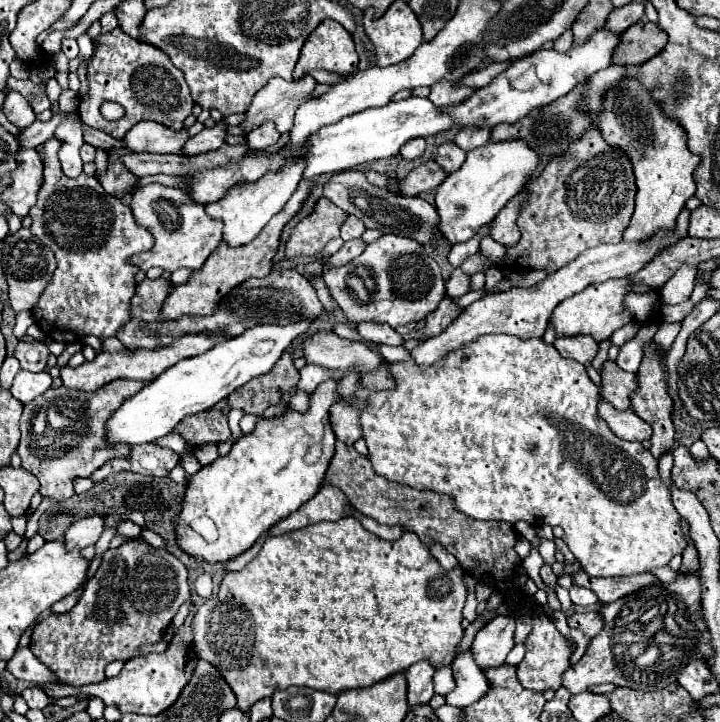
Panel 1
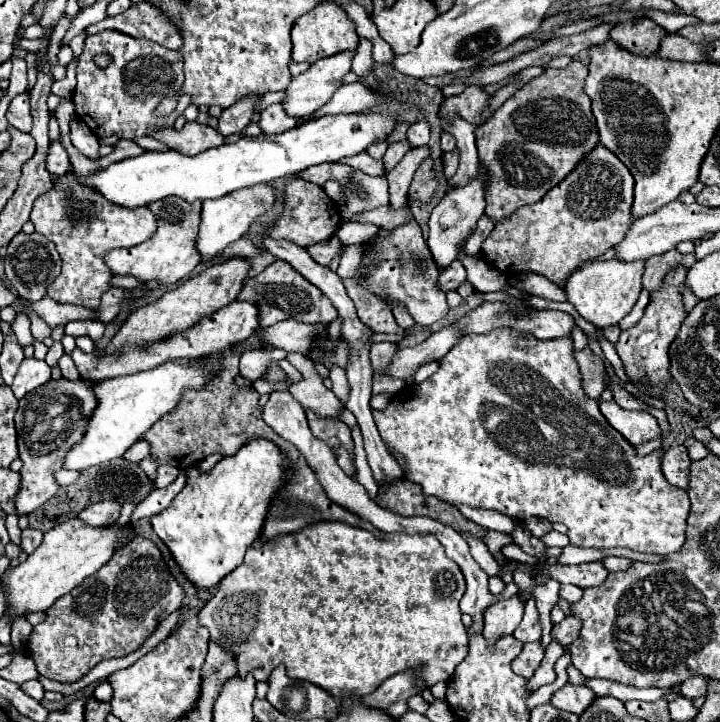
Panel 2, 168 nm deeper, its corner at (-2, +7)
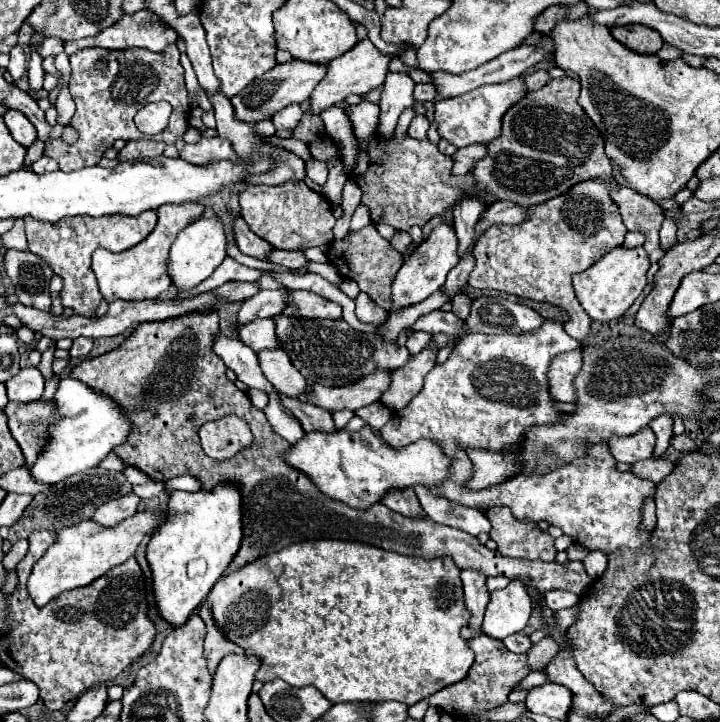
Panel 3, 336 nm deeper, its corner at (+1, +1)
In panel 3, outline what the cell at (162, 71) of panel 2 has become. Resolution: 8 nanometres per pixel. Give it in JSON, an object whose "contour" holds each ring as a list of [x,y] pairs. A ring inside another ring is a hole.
{"contour":[[[176,44],[164,48],[164,52],[148,52],[146,48],[128,48],[128,50],[104,50],[88,48],[70,56],[70,84],[68,90],[76,104],[76,112],[70,118],[70,126],[78,132],[74,144],[66,144],[62,138],[46,142],[44,156],[54,158],[60,164],[60,170],[80,170],[86,166],[96,166],[104,152],[114,146],[118,138],[122,140],[140,140],[146,138],[134,124],[136,112],[150,104],[166,100],[172,104],[172,116],[164,132],[148,136],[164,144],[176,144],[178,138],[188,130],[190,102],[184,86],[184,70],[180,64],[180,52]],[[100,60],[106,60],[106,68],[96,68]]]}

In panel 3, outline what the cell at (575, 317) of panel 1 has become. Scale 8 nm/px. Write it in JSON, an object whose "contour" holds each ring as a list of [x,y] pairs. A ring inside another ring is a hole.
{"contour":[[[616,246],[608,254],[604,254],[594,266],[590,266],[588,270],[584,270],[572,278],[576,298],[580,300],[582,308],[588,312],[588,316],[592,320],[598,320],[598,322],[616,320],[634,304],[634,300],[644,290],[648,268],[650,268],[650,260],[642,246],[638,246],[638,248]]]}

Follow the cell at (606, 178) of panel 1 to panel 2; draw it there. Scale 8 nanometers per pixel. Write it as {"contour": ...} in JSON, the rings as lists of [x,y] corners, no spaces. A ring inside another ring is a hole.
{"contour":[[[597,144],[541,202],[521,206],[513,216],[497,222],[483,242],[481,254],[503,274],[537,272],[561,284],[577,264],[599,258],[623,240],[631,224],[633,186],[635,182],[627,166],[603,144]]]}

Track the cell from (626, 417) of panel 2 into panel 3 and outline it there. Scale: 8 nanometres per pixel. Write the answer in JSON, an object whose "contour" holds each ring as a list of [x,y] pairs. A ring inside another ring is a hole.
{"contour":[[[644,428],[642,432],[634,434],[634,436],[626,436],[626,438],[612,438],[608,448],[612,452],[612,456],[618,462],[626,462],[626,464],[634,464],[640,460],[646,460],[652,456],[654,452],[654,444],[656,444],[656,436],[650,428]]]}

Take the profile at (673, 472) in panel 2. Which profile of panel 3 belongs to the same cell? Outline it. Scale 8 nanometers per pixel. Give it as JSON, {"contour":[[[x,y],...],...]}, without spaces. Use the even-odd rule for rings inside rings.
{"contour":[[[664,458],[640,460],[640,462],[632,464],[632,468],[630,468],[632,474],[640,476],[642,480],[652,480],[654,484],[662,482],[662,480],[668,476],[668,472],[672,472],[672,470],[674,470],[674,464],[670,464],[670,462],[664,460]]]}

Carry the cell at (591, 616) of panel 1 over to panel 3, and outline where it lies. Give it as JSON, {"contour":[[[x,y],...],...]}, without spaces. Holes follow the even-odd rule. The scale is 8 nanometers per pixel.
{"contour":[[[544,638],[538,644],[532,644],[532,648],[526,652],[528,668],[530,670],[544,670],[556,652],[558,652],[558,644],[552,638]]]}

